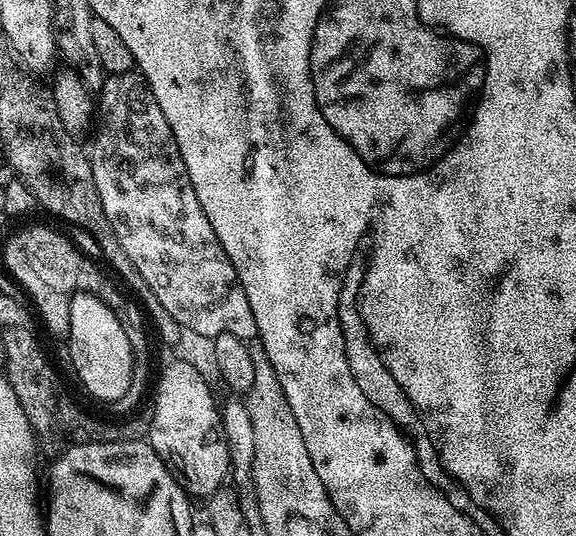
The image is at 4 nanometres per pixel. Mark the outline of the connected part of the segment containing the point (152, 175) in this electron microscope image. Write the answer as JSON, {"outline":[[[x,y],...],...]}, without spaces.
{"outline":[[[139,71],[105,75],[104,86],[98,93],[98,120],[99,124],[101,120],[100,133],[92,144],[92,152],[90,148],[94,186],[98,186],[102,210],[106,210],[106,218],[110,218],[118,242],[122,242],[126,258],[134,262],[138,274],[142,274],[142,282],[154,290],[154,298],[162,302],[166,314],[180,323],[181,329],[188,331],[189,328],[194,335],[207,338],[234,334],[239,340],[255,341],[254,310],[250,310],[246,290],[242,290],[238,274],[230,258],[226,258],[222,242],[218,242],[218,234],[214,234],[214,226],[210,226],[210,218],[206,218],[198,194],[194,194],[170,122],[166,122],[158,98],[154,98]]]}

